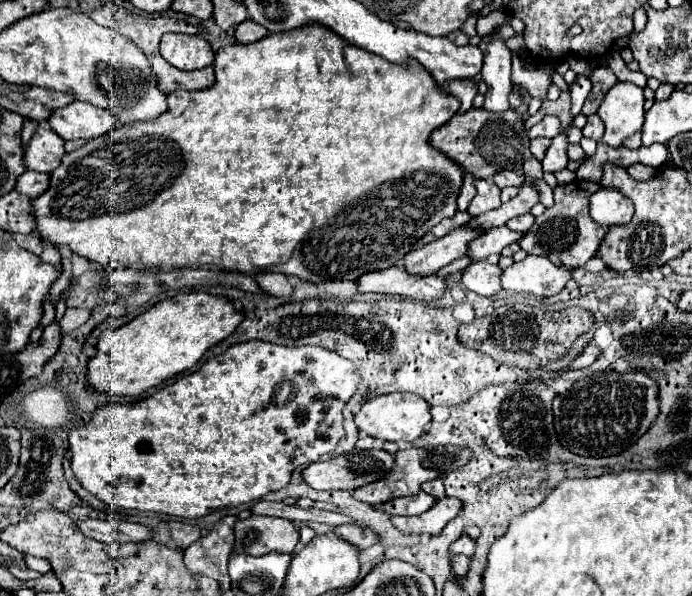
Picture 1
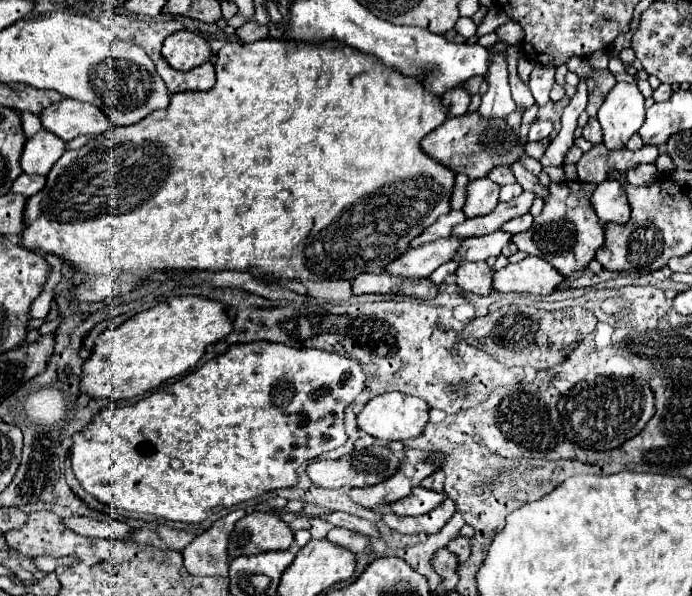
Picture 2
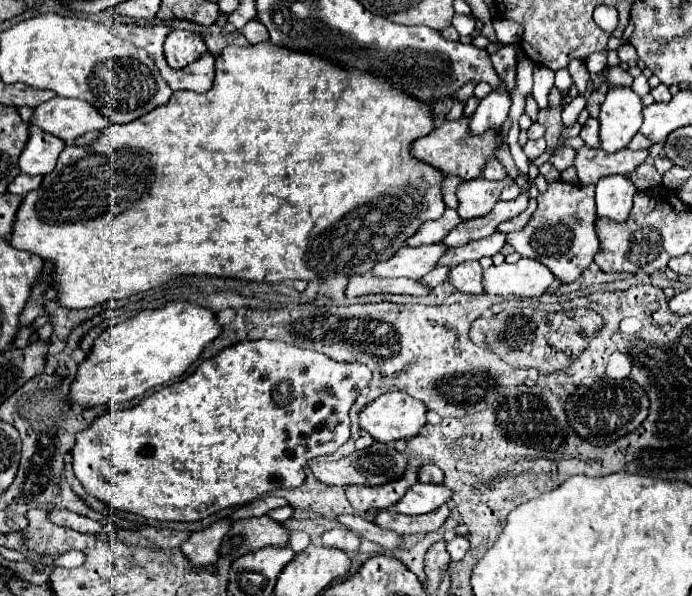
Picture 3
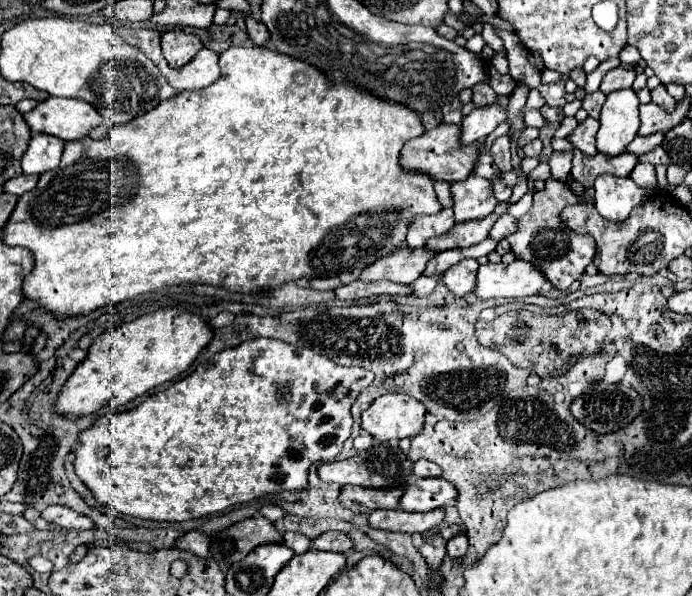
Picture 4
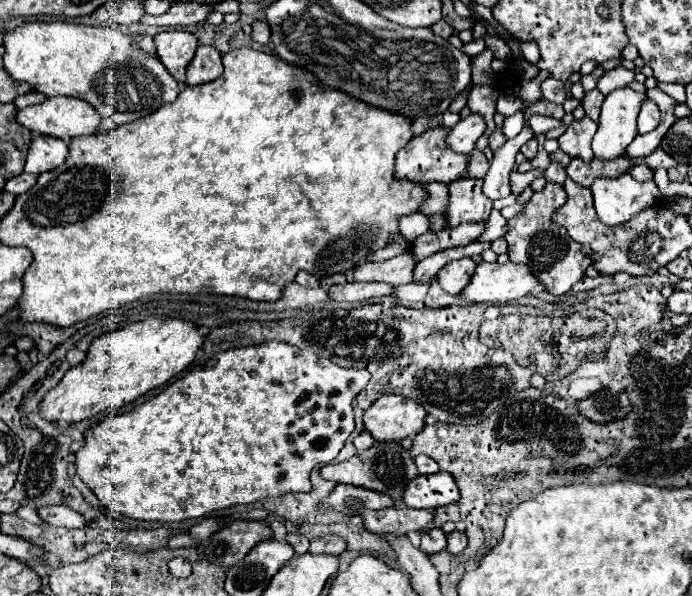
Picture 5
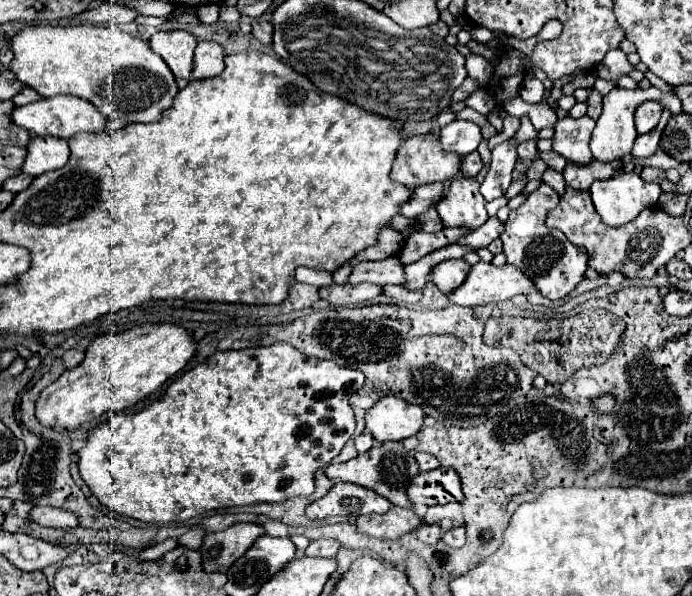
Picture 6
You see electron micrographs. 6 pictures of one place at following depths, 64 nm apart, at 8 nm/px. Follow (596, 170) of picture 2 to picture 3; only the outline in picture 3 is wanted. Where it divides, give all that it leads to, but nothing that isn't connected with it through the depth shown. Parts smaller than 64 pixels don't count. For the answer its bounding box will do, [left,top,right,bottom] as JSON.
[574,148,648,184]

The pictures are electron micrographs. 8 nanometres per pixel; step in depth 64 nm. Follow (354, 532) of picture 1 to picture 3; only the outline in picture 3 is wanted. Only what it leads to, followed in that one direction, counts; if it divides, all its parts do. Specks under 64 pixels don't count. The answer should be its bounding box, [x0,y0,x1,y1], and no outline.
[320,528,360,554]

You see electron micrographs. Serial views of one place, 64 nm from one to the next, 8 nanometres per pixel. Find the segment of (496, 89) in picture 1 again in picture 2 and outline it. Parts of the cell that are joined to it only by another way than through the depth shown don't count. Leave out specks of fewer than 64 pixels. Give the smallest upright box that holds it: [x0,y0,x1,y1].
[478,52,518,118]

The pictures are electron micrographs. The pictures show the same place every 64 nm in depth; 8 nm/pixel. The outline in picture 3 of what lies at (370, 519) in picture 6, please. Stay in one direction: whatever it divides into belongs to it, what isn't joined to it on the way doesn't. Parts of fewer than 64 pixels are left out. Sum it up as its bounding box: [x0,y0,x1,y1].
[374,506,450,534]

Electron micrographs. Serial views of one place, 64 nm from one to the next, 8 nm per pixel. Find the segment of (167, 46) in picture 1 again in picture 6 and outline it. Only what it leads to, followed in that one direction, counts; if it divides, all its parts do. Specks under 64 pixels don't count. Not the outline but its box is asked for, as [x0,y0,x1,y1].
[148,30,196,88]

